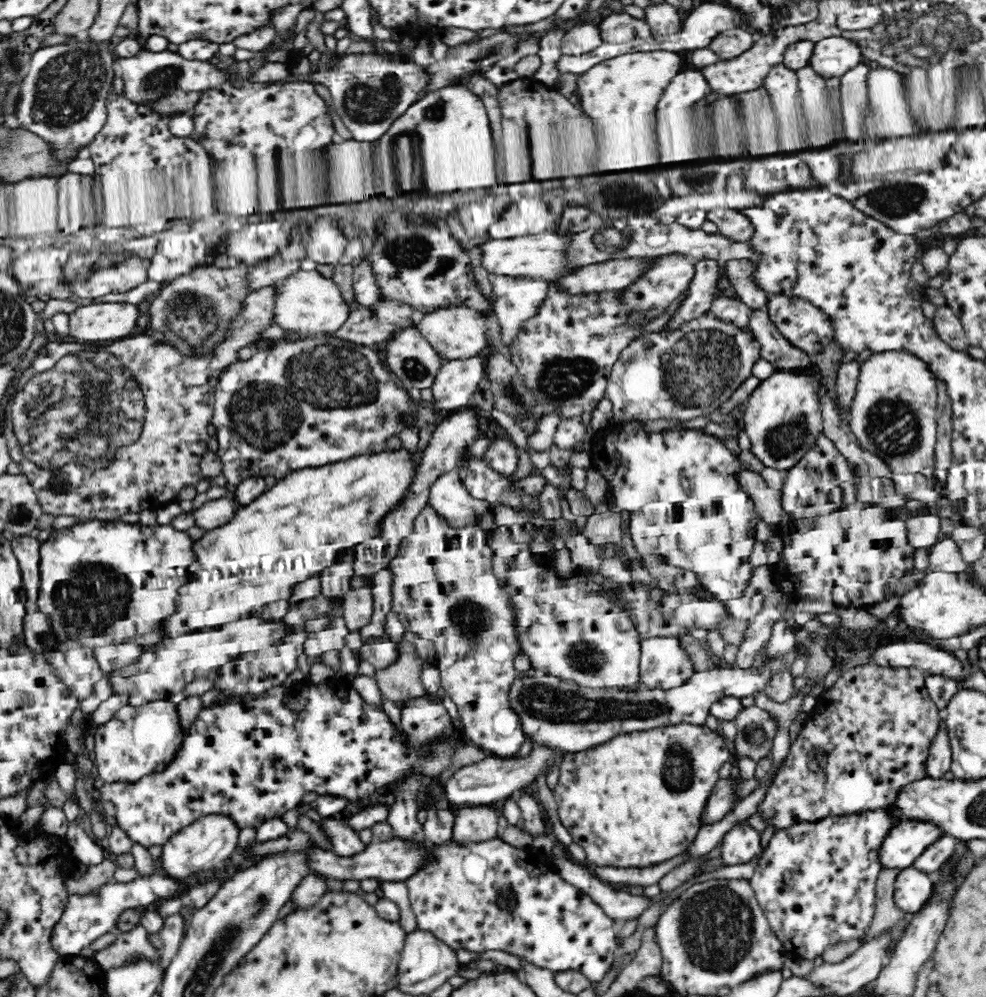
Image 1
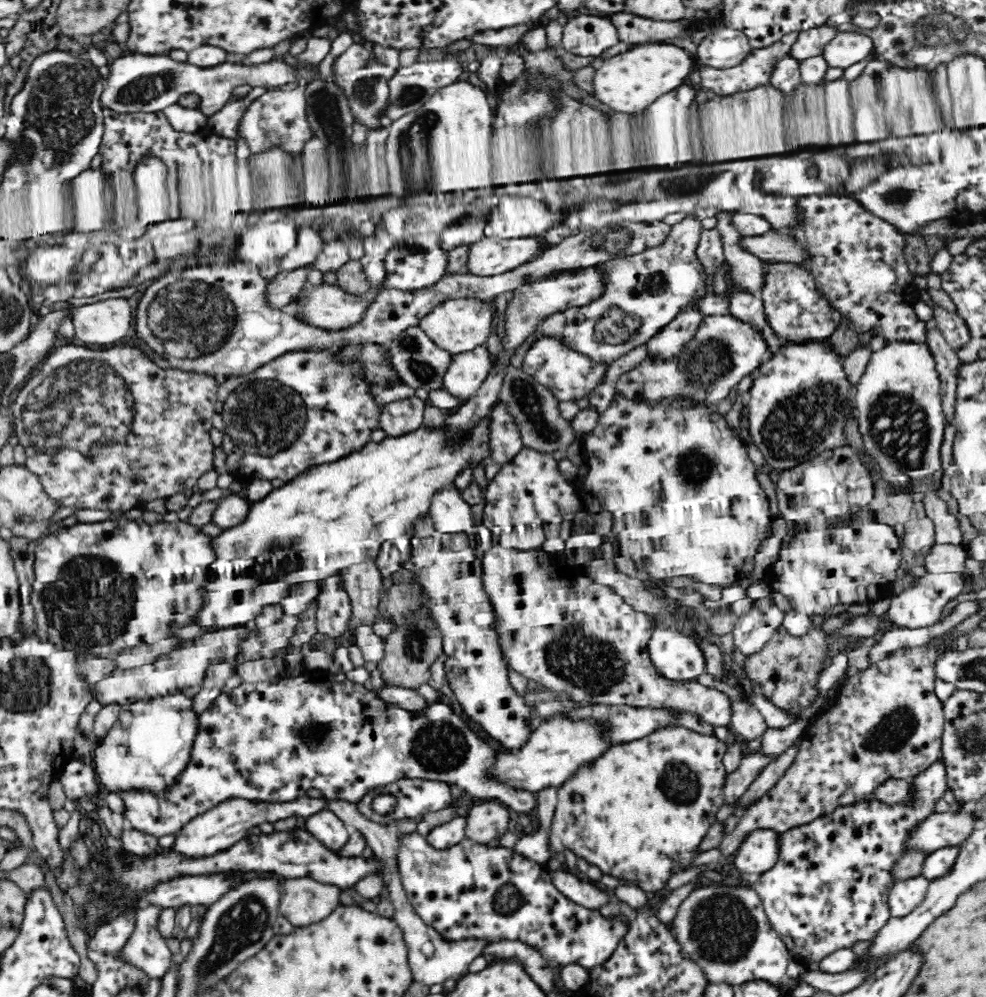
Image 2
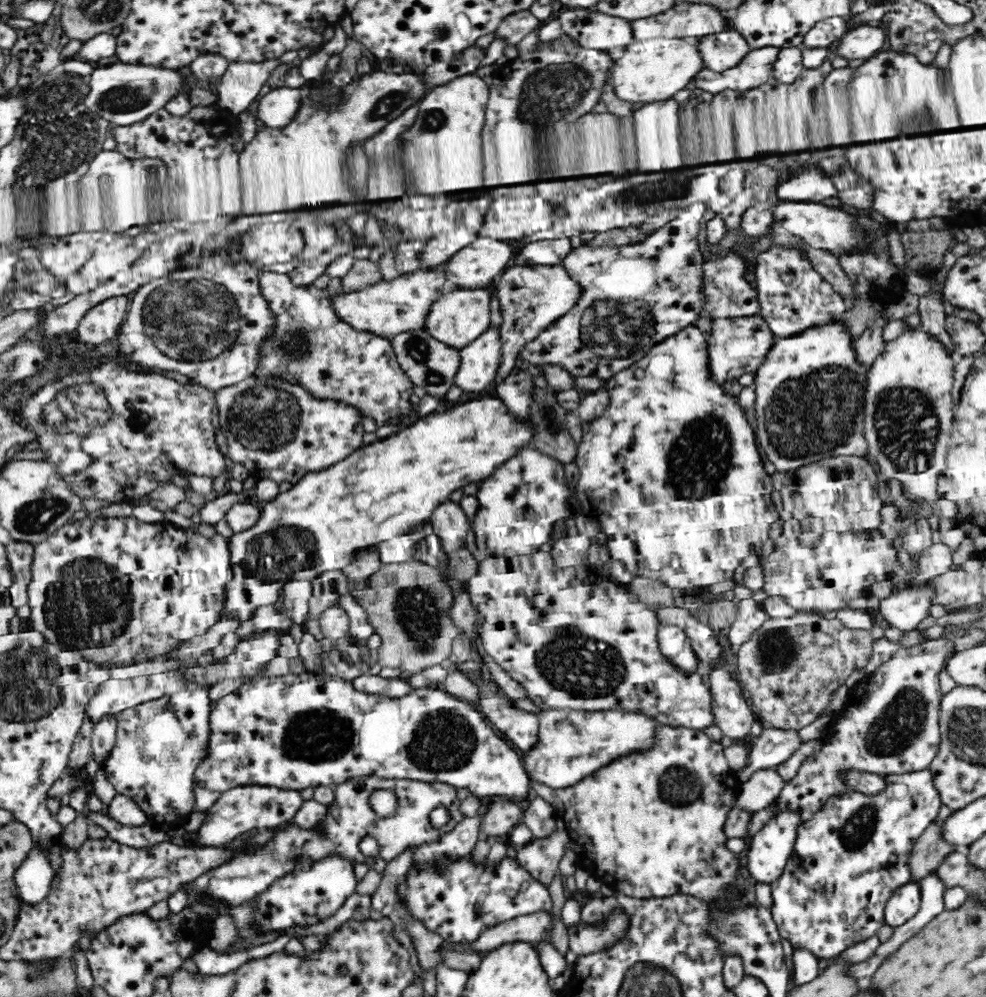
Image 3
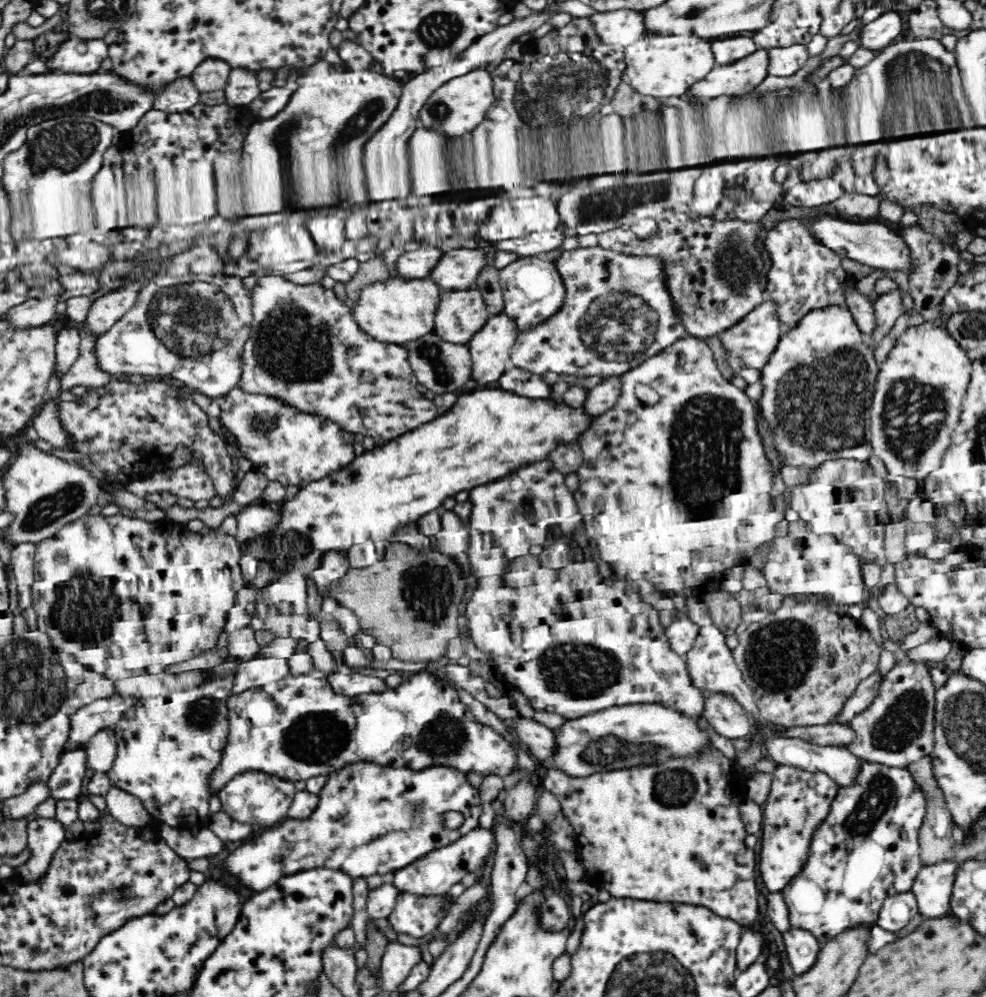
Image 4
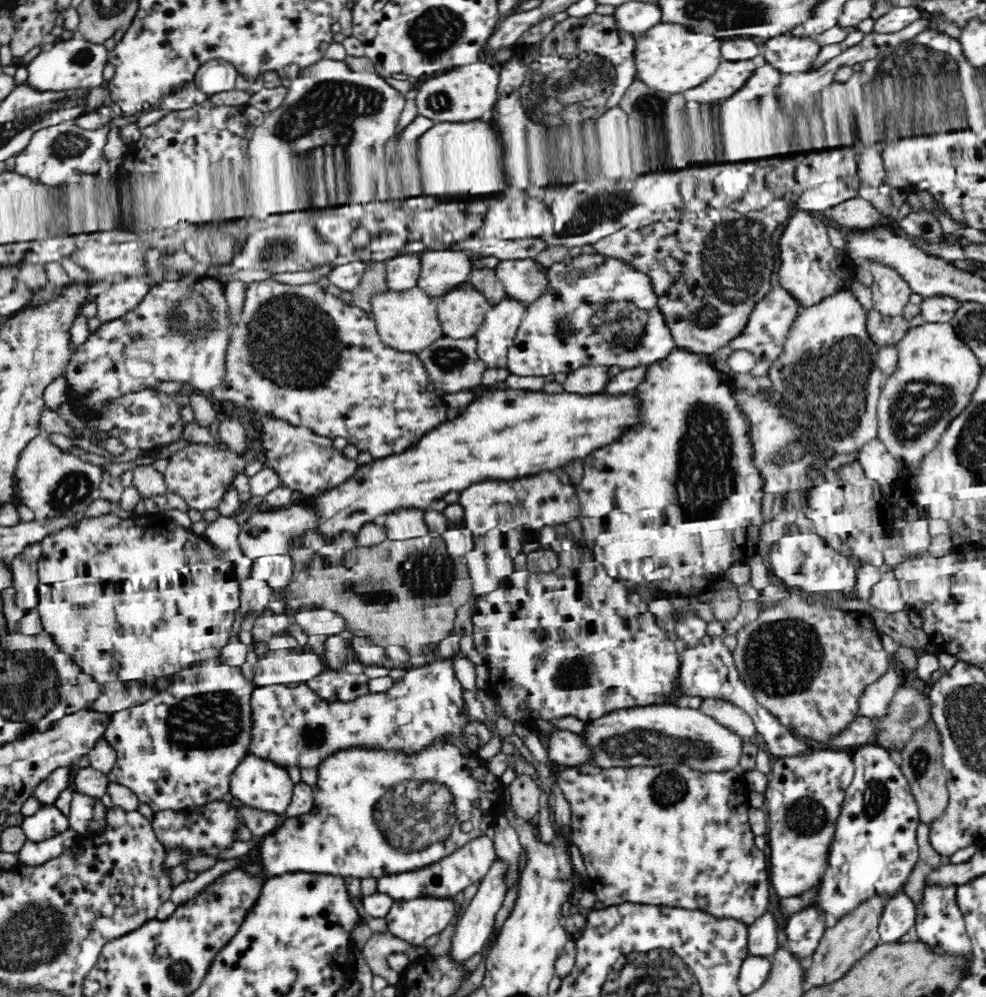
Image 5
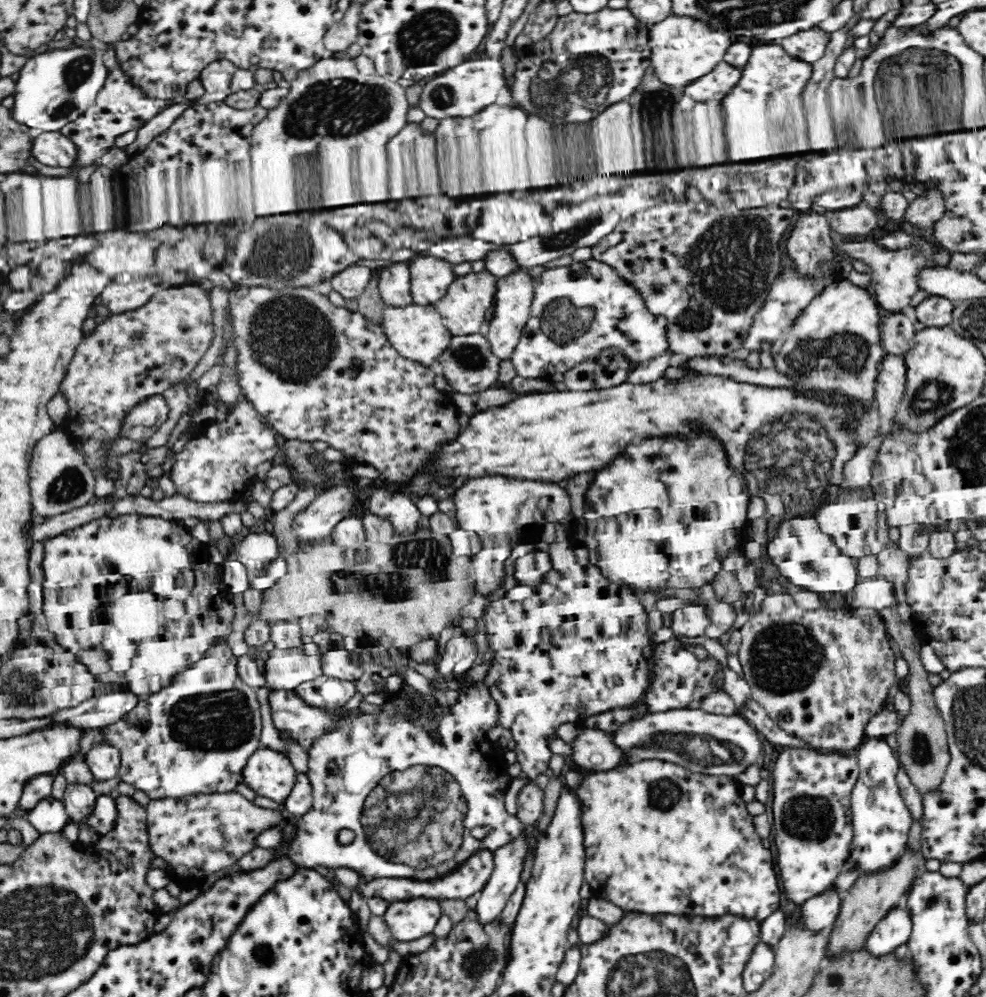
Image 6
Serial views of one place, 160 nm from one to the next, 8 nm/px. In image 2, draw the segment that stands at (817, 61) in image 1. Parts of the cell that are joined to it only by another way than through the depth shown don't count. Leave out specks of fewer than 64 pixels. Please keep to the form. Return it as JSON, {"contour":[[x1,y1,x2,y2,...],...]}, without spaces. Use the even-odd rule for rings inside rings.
{"contour":[[858,30,839,31,838,36,824,47,822,55,828,66,845,69,874,57,874,39,870,34,858,33]]}

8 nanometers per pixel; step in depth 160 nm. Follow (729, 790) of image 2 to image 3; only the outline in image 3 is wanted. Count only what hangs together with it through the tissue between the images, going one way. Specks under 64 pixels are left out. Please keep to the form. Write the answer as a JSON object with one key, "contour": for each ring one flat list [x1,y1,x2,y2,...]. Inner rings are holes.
{"contour":[[764,725,756,742,750,747,746,768,738,771,742,782,748,780,756,769,774,769,802,748,804,739,798,729,780,729]]}

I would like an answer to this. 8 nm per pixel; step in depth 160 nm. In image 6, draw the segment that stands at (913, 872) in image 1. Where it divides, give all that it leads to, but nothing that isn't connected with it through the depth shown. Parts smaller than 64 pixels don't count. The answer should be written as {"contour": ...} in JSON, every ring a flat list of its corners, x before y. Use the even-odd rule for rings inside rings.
{"contour":[[894,907,878,923,863,942,863,950,875,959,896,952,898,946,906,944,911,935,912,921,905,908]]}

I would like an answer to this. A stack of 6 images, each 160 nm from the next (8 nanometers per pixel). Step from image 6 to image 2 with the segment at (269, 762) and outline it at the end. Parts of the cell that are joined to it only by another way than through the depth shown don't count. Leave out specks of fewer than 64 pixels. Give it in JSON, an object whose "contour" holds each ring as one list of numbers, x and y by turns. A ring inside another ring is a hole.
{"contour":[[299,796,289,801,256,801,242,797,232,797,223,800,202,814,196,815,177,833,173,844,174,850,185,856,212,856,218,851,230,848,235,842,250,835,252,828,260,824,274,824,278,820,286,820,292,816,310,816,325,808,323,797,311,798]]}

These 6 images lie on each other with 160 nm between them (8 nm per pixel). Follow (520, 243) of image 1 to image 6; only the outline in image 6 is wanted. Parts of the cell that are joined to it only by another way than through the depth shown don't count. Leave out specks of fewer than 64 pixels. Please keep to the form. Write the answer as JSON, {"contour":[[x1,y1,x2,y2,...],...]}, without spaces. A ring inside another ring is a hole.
{"contour":[[416,255,408,261,408,265,410,271,410,292,413,304,416,306,435,305,447,293,448,285,455,278,451,273,452,264,439,258]]}

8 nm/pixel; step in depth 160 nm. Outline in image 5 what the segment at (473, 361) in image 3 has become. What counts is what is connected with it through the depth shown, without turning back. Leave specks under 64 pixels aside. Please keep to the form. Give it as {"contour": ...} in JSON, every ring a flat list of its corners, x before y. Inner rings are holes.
{"contour":[[506,293,486,312,480,330,475,334,478,357,486,363,486,368,507,368,507,354,526,309,524,301]]}

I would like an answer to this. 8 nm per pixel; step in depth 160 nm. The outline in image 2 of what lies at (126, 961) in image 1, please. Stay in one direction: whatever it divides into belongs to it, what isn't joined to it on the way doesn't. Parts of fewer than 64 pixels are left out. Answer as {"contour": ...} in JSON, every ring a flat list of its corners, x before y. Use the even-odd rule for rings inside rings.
{"contour":[[145,904,135,909,136,920,138,921,137,930,134,931,132,938,130,938,129,943,126,944,126,948,121,954,128,957,134,965,142,967,146,973,154,976,154,978,164,976,168,970,174,970,178,977,178,972,182,965,180,963,174,964,173,955,165,944,165,939,160,934,160,929,158,929,158,918,160,918,161,909,160,906,155,904]]}

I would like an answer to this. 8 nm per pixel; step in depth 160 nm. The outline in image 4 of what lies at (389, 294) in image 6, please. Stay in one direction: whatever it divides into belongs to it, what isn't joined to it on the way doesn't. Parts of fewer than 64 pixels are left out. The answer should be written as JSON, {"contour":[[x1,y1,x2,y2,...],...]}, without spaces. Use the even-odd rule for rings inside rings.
{"contour":[[420,247,413,252,404,252,395,260,396,277,404,280,427,277,442,254,441,250,433,247]]}

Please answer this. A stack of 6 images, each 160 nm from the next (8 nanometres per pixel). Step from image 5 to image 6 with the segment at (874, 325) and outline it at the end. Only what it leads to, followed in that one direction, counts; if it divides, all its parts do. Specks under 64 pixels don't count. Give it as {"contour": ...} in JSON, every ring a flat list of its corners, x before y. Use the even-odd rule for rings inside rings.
{"contour":[[909,312,885,313,881,319,881,341,885,354,902,356,914,345,917,332,912,325,914,318]]}

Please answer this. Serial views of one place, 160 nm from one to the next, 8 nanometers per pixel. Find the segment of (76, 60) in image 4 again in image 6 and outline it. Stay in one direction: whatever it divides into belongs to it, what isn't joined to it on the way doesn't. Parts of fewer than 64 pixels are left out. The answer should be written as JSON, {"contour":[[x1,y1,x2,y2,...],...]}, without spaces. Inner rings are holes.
{"contour":[[89,44,85,48,74,45,71,48,43,49,30,56,15,81,14,106,10,111,12,120,36,133,50,133,59,132,82,117,96,104,98,92,104,86,107,70,102,57,107,50,101,44]]}

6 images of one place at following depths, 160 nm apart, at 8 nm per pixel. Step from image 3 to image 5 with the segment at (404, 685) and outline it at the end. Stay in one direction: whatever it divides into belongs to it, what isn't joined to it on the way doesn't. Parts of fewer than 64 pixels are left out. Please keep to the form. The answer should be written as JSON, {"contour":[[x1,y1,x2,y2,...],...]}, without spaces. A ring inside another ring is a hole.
{"contour":[[329,669,305,683,318,698,326,702,350,702,368,695,368,679,364,673,349,674]]}

